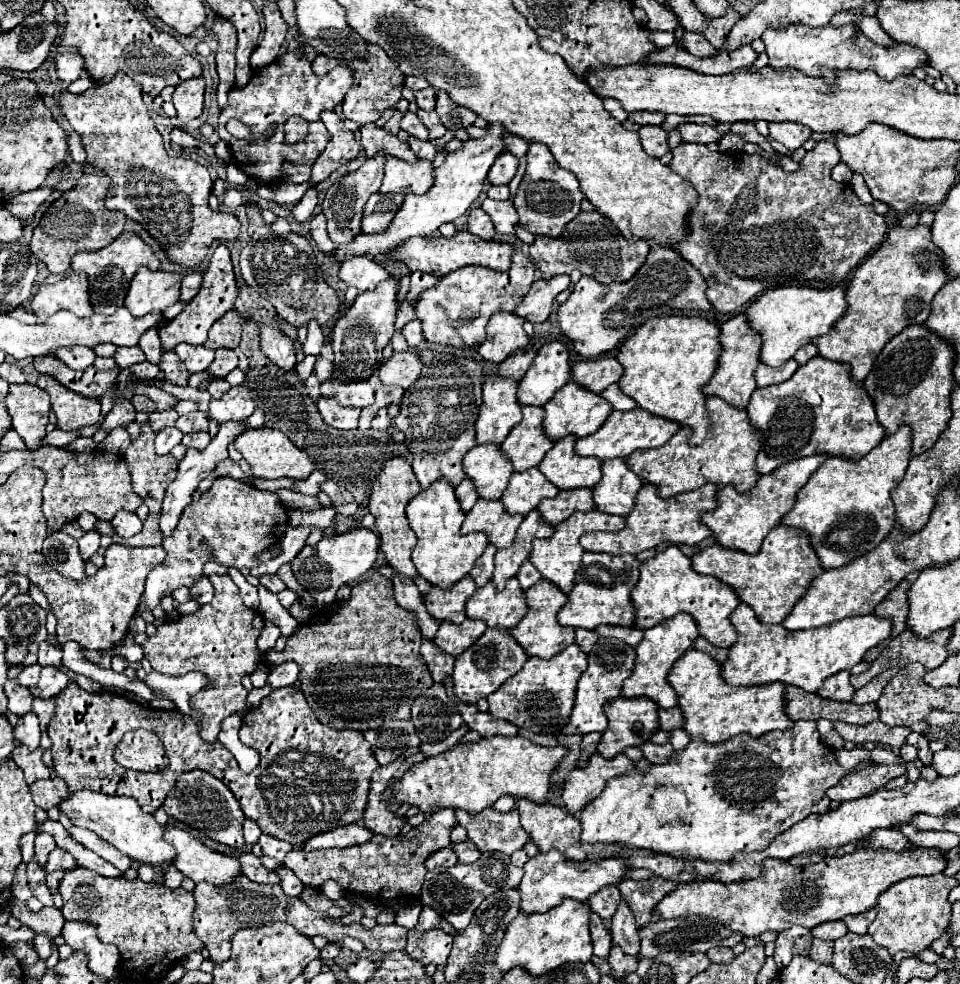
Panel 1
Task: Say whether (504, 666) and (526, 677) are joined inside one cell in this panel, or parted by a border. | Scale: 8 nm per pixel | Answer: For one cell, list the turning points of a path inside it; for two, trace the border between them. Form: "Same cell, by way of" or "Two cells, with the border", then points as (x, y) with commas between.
Two cells, with the border (487, 698), (492, 693), (495, 693), (500, 688), (500, 685), (503, 685), (512, 675), (518, 673), (529, 657)

